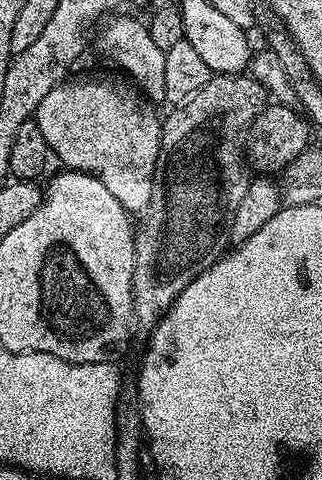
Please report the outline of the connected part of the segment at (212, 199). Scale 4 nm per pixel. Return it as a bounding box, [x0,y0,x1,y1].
[133,73,267,331]

